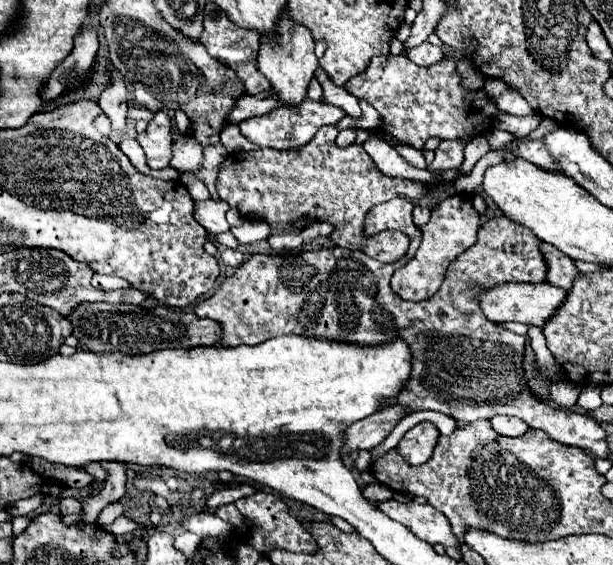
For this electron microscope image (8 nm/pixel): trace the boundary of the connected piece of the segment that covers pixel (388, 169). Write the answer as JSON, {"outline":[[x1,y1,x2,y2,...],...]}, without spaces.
{"outline":[[370,137,368,141,364,141,364,149,366,153,374,159,374,163,378,165,378,169,386,175,392,177,406,177,406,179,414,179,414,181,422,181,422,183,432,183,436,177,434,173,428,173,426,169,416,169,410,163,406,163,384,139,380,137]]}

